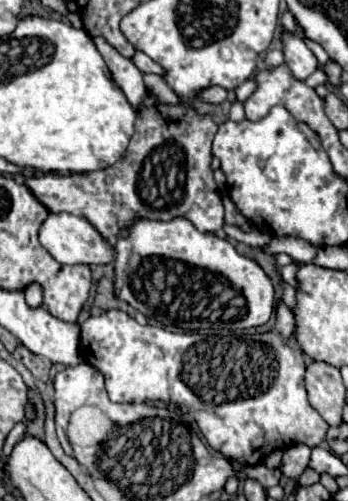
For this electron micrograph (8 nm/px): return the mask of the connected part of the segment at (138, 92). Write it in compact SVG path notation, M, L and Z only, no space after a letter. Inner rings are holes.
M93 37L93 43L95 43L97 51L103 55L105 63L113 75L113 81L121 87L121 91L125 93L129 103L137 109L147 91L141 71L135 67L135 63L131 63L131 59L125 59L123 55L119 55L119 51L115 51L115 47L111 47L105 39Z

